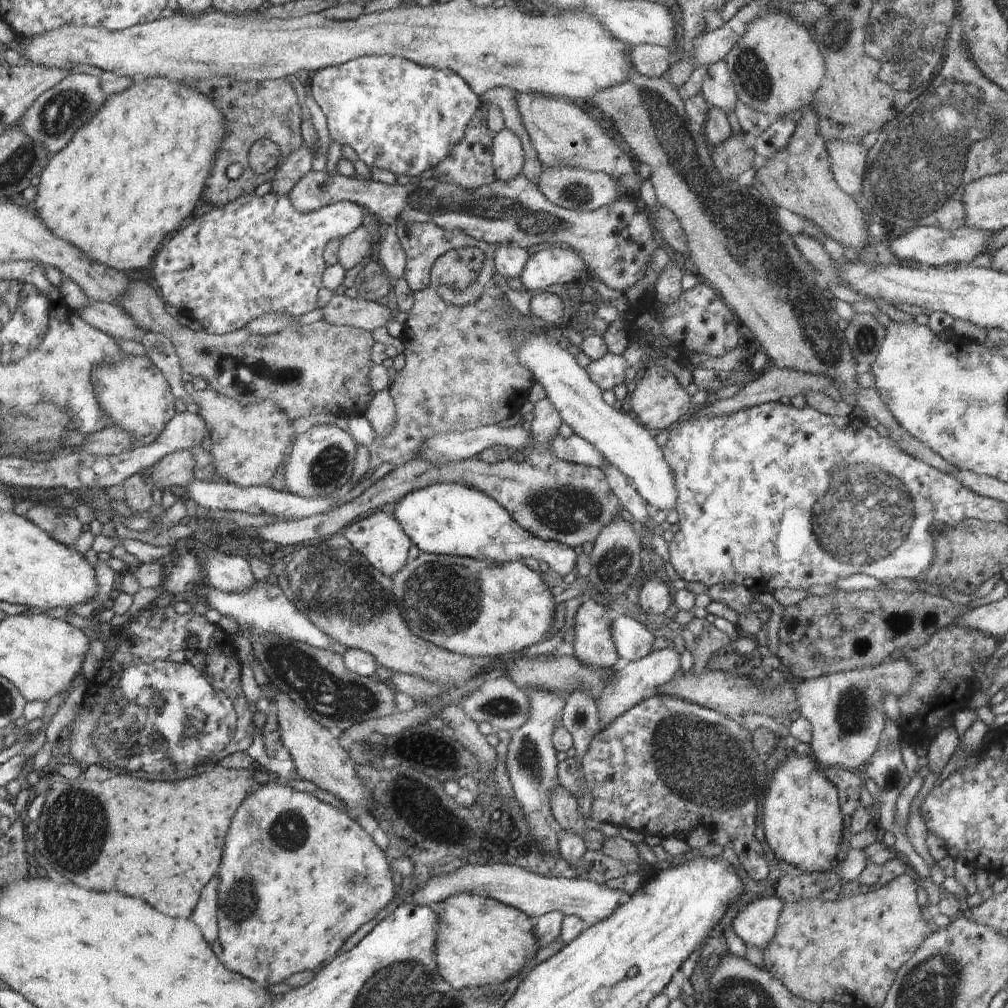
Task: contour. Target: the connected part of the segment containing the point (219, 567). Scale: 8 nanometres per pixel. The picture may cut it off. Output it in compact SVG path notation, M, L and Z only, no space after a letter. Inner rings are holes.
M217 549L211 553L202 573L208 586L226 594L245 593L257 582L250 565L242 556L226 556Z

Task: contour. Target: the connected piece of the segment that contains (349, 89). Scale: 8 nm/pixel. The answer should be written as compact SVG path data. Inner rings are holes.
M364 55L341 65L324 67L311 74L310 83L307 87L308 94L313 96L316 104L320 106L322 112L326 115L331 140L342 146L348 144L356 152L358 158L363 160L364 164L367 164L368 167L376 166L382 168L382 170L390 170L396 176L399 174L410 177L418 176L424 170L434 168L444 157L449 155L450 149L453 149L453 146L458 141L461 141L465 130L468 129L469 122L473 120L473 116L477 113L477 110L484 107L481 98L466 84L466 81L459 74L456 74L450 69L427 67L398 55Z

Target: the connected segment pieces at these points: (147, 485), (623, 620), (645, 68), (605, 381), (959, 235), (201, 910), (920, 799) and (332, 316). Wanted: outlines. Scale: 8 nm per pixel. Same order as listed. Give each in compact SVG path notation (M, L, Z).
M144 469L139 473L133 474L129 476L124 482L122 482L122 494L124 496L124 502L130 507L132 507L136 512L136 516L138 517L139 514L148 513L151 511L152 508L152 492L156 488L153 476L150 474L150 469Z
M615 615L611 620L611 631L619 656L637 661L648 656L655 637L652 627L644 626L634 615Z
M634 45L631 48L633 66L642 76L657 79L664 76L673 61L670 52L671 48L658 45Z
M606 353L602 358L591 361L585 369L603 392L613 390L618 384L627 384L629 380L626 375L631 367L622 355Z
M964 225L945 231L936 227L916 227L905 236L897 240L890 240L887 237L886 242L892 249L892 252L898 256L901 262L918 262L922 266L932 265L935 267L952 267L958 264L970 264L978 254L985 252L989 248L991 239L995 236L995 232L977 229Z
M218 874L214 876L214 880L208 882L208 886L202 890L200 894L200 902L198 906L194 908L194 914L192 914L192 922L200 928L204 940L208 944L212 944L217 940L218 924L216 924L216 912L218 912Z
M935 772L929 773L929 775L924 780L924 783L914 799L911 801L910 812L908 817L908 823L906 825L905 831L910 838L910 842L916 851L924 860L926 864L931 867L936 864L934 858L930 855L929 850L926 845L927 838L927 828L924 819L919 813L919 809L928 797L930 791L935 786L935 784L942 778L943 772L937 774Z
M337 294L321 309L323 320L331 325L348 325L367 331L384 326L391 312L389 306Z

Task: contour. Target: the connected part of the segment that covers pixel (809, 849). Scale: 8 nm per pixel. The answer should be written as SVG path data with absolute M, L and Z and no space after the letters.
M796 754L788 756L778 766L774 776L768 778L768 787L764 802L764 832L768 846L778 860L784 860L804 872L823 873L837 868L836 854L844 836L843 814L839 807L838 789L824 776L822 768L812 756L798 758Z

